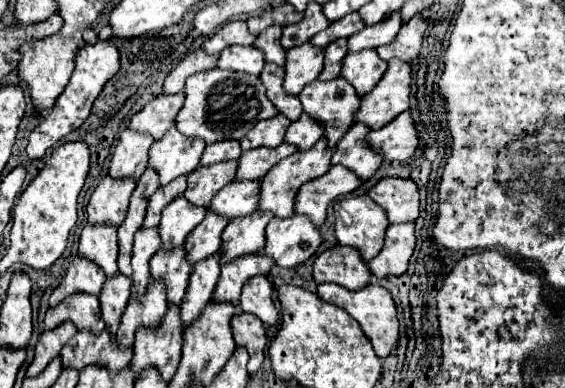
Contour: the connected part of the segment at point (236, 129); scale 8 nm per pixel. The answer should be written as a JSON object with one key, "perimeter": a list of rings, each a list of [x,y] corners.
{"perimeter":[[[208,69],[188,77],[186,81],[186,101],[176,117],[176,127],[186,137],[200,137],[206,143],[224,139],[242,139],[256,121],[274,117],[278,109],[266,97],[266,87],[260,77],[238,73],[230,69]]]}

